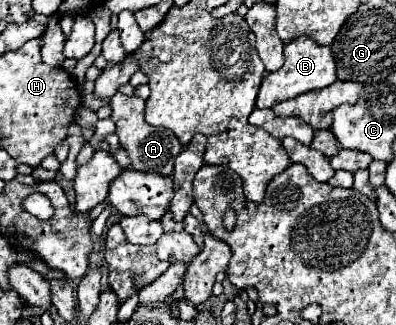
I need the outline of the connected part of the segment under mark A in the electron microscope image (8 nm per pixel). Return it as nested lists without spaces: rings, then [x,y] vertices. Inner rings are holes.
[[[117,93],[111,101],[109,101],[113,113],[111,119],[117,125],[117,135],[119,141],[123,145],[123,149],[129,153],[131,157],[131,167],[137,171],[149,171],[149,173],[159,173],[159,175],[171,175],[173,173],[173,161],[179,155],[179,151],[183,149],[181,143],[177,141],[175,133],[163,129],[163,127],[153,127],[147,125],[147,121],[143,119],[145,113],[145,99],[137,97],[137,95],[123,95]]]

